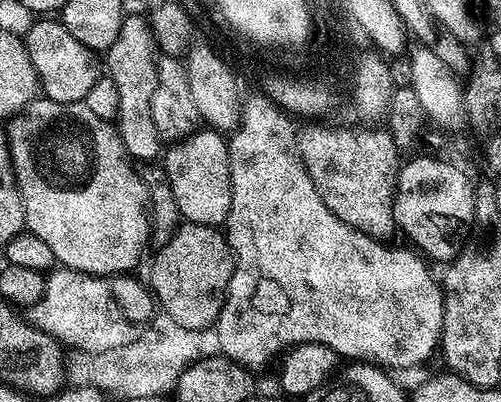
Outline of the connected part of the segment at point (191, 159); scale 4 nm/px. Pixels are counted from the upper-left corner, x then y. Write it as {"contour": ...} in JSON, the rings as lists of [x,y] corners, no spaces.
{"contour":[[[200,129],[185,138],[172,142],[162,156],[165,181],[173,189],[177,209],[184,220],[197,225],[222,228],[231,208],[231,170],[229,143],[220,132]]]}

